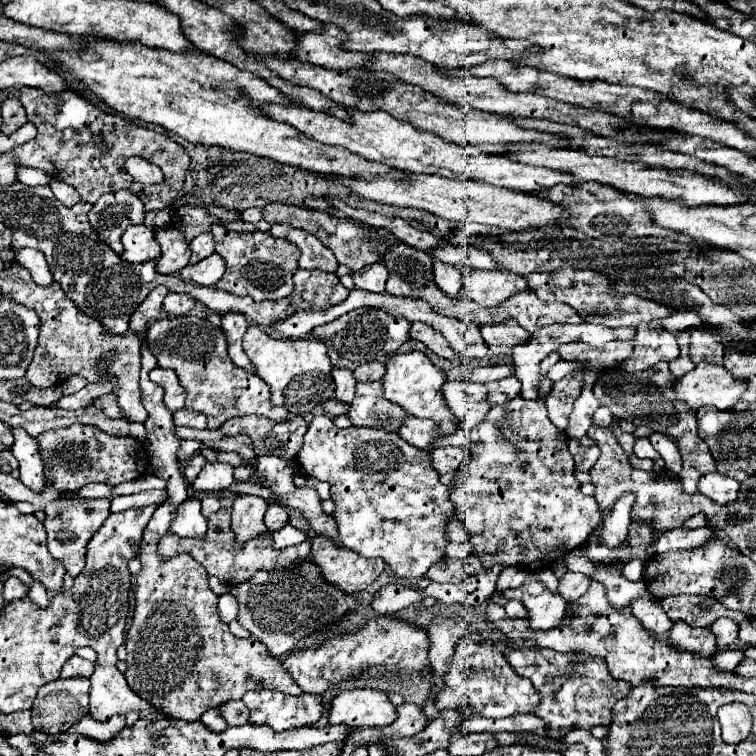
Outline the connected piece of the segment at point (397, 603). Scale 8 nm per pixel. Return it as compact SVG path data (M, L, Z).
M387 585L387 587L381 587L373 601L371 601L371 607L385 615L385 613L397 613L413 603L419 603L421 599L425 597L425 593L421 589L411 589L411 587L405 587L405 585Z

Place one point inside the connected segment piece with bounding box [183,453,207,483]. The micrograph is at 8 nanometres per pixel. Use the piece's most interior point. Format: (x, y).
(195, 464)

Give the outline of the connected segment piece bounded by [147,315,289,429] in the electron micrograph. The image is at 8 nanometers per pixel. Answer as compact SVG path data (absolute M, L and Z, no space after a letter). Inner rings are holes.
M183 315L155 321L147 331L147 345L161 367L177 371L181 385L187 389L185 407L205 413L209 421L207 427L219 429L225 421L243 415L265 415L273 421L285 421L289 417L287 409L271 407L269 385L261 377L233 365L227 355L225 333L203 317Z

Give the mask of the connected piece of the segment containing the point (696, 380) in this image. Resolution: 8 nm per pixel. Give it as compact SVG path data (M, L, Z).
M699 363L675 383L677 399L693 409L711 407L717 411L731 411L745 389L745 383L735 379L723 365L711 363Z

